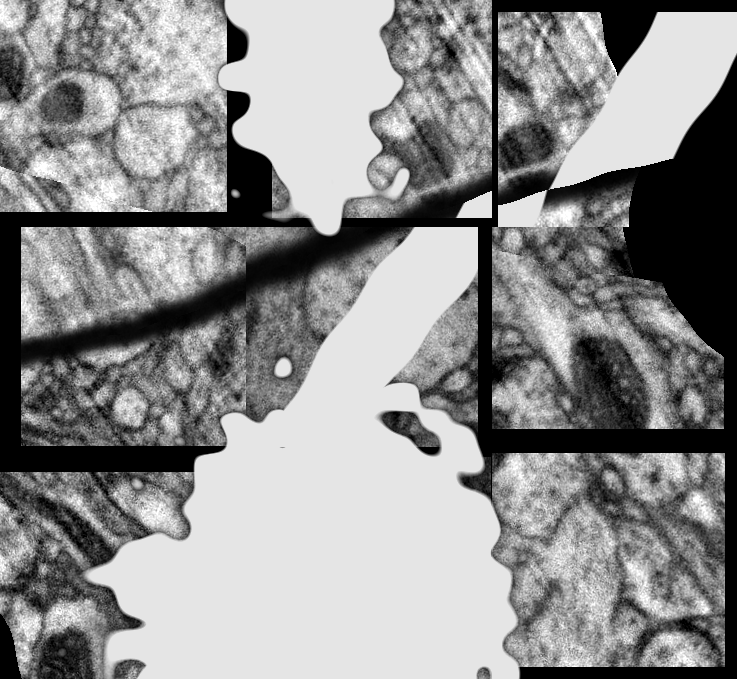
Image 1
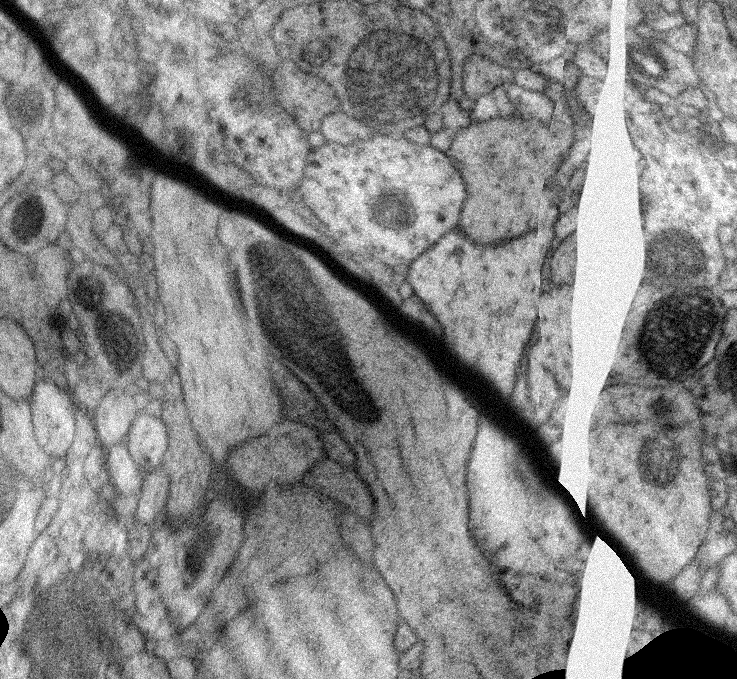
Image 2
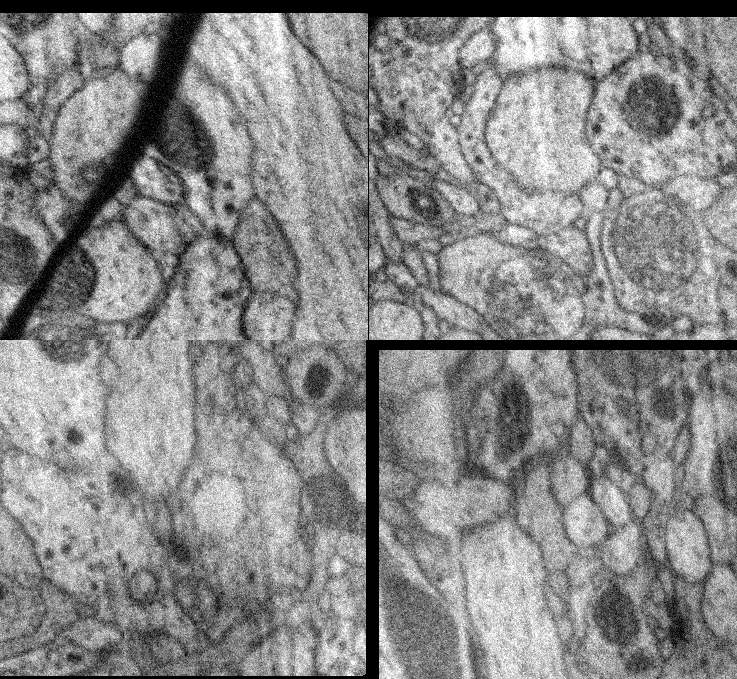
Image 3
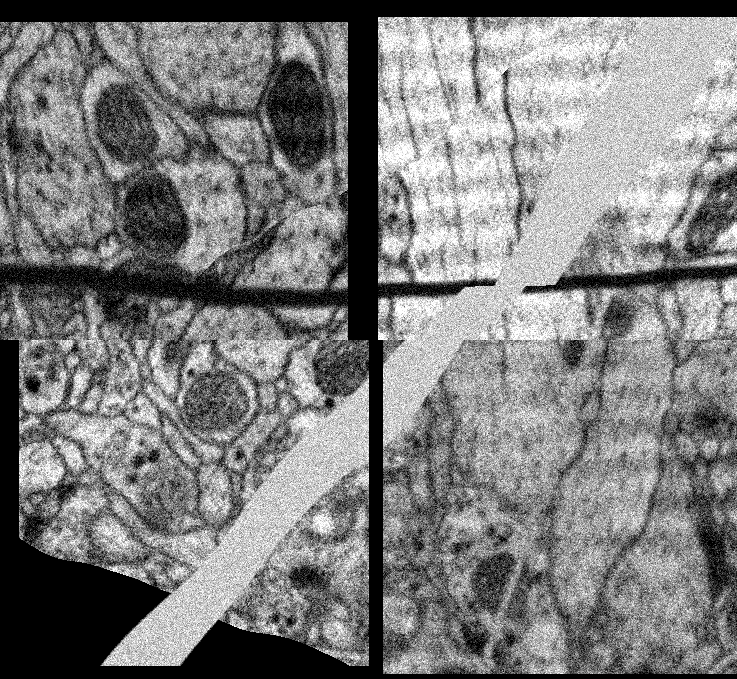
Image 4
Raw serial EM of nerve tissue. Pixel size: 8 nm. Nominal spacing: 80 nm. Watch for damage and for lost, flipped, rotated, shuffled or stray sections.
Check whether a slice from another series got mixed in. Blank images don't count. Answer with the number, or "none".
1

